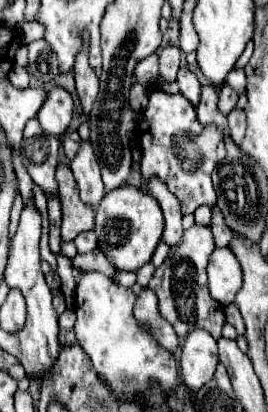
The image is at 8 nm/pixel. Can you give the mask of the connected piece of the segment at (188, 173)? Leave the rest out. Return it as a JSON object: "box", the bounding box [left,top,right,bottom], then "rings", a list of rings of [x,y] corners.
{"box":[139,90,219,214],"rings":[[[153,90],[149,94],[149,104],[139,120],[139,144],[141,144],[141,176],[149,182],[153,176],[167,184],[167,188],[177,196],[183,214],[193,214],[199,206],[215,208],[217,196],[211,184],[211,172],[219,158],[207,158],[203,148],[197,144],[205,126],[197,120],[193,104],[181,94],[165,94]]]}

